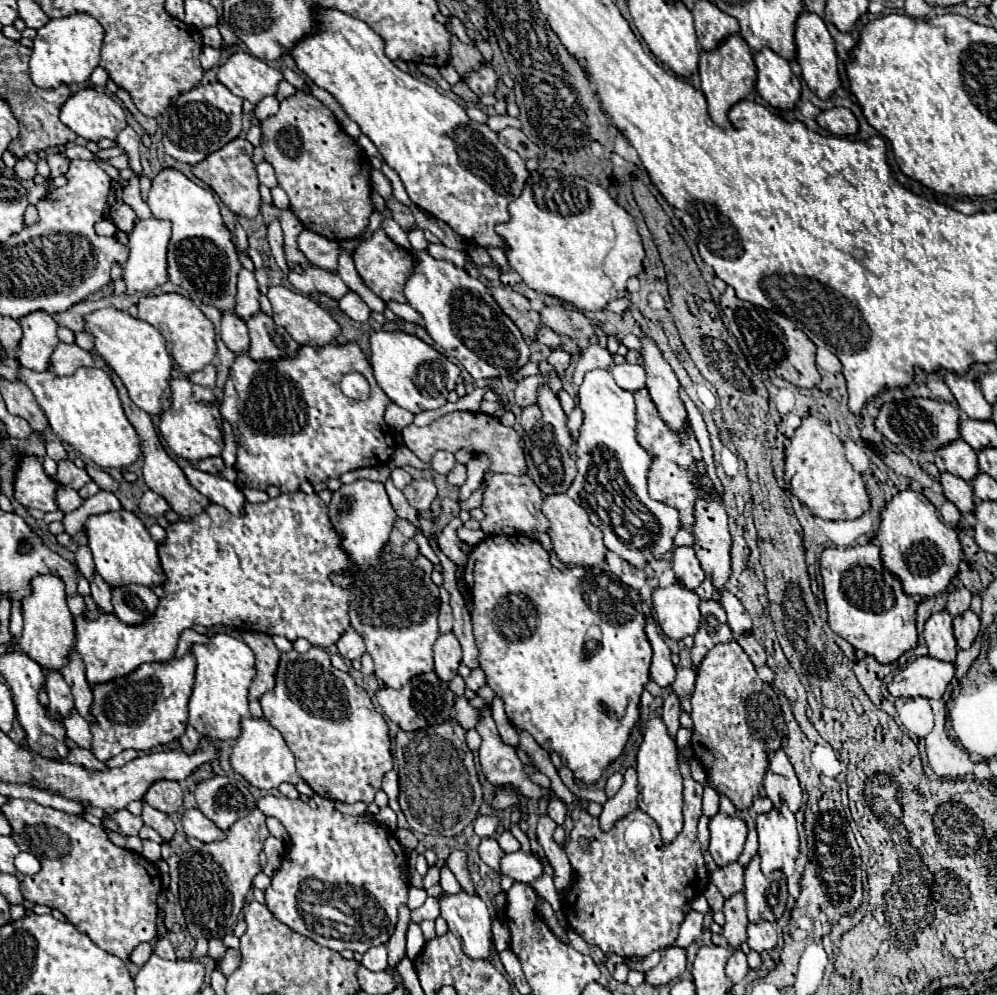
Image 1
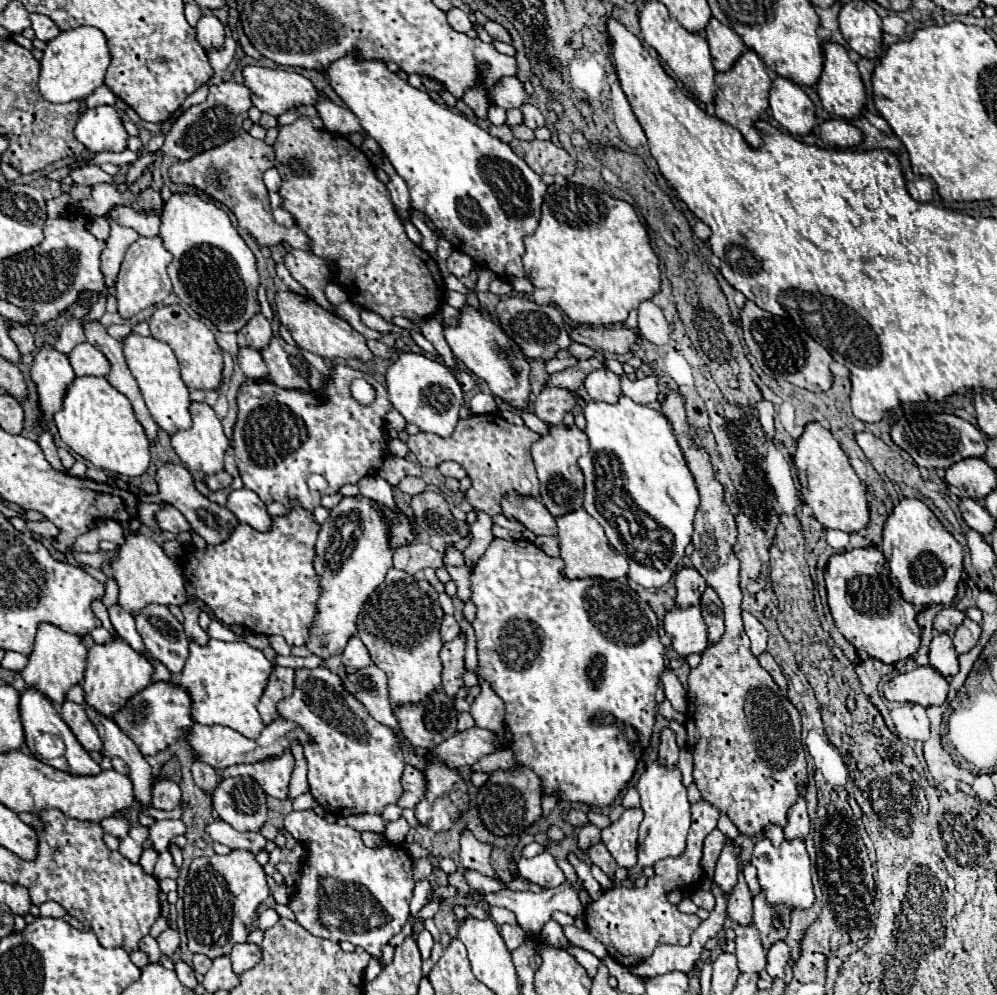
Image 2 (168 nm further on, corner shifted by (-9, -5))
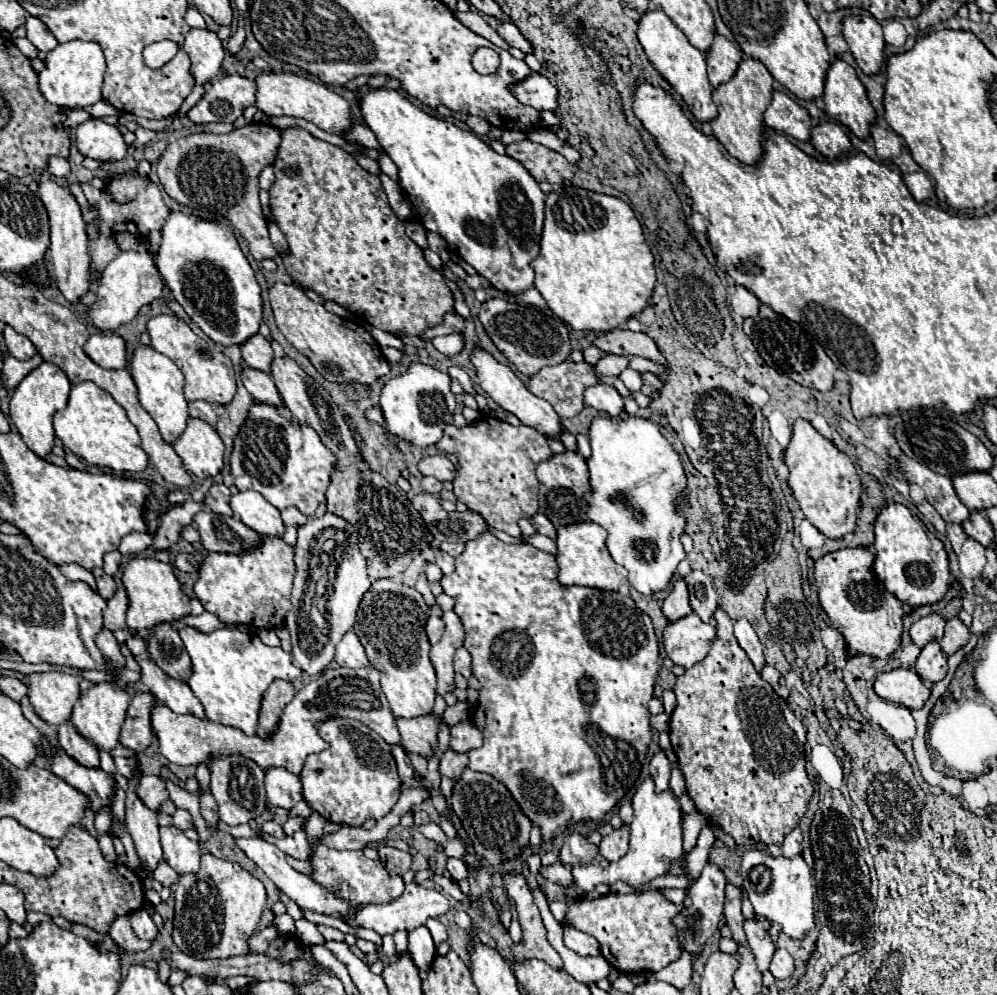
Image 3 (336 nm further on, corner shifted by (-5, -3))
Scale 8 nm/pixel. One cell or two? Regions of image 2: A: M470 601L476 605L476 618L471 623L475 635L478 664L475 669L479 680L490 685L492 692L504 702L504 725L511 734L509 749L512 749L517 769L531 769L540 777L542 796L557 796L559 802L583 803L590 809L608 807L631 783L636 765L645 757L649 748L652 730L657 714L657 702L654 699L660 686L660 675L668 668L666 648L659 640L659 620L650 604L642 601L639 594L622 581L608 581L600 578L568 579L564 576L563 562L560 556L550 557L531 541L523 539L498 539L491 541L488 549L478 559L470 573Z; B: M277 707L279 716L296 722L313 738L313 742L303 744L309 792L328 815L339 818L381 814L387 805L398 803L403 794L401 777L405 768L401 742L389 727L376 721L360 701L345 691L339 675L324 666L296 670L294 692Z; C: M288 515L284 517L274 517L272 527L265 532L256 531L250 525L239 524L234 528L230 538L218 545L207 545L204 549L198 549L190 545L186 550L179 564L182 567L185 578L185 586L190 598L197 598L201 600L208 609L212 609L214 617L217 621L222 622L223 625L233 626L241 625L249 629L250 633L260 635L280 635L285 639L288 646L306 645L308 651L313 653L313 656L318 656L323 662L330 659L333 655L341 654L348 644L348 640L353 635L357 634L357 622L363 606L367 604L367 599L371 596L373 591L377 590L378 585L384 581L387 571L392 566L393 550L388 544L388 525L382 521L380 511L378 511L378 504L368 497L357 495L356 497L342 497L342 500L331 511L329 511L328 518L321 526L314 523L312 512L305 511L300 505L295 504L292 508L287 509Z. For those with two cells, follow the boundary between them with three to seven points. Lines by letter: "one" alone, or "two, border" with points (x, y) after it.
A: one
B: one
C: two, border (320, 526), (312, 554), (312, 567), (320, 592), (305, 644)

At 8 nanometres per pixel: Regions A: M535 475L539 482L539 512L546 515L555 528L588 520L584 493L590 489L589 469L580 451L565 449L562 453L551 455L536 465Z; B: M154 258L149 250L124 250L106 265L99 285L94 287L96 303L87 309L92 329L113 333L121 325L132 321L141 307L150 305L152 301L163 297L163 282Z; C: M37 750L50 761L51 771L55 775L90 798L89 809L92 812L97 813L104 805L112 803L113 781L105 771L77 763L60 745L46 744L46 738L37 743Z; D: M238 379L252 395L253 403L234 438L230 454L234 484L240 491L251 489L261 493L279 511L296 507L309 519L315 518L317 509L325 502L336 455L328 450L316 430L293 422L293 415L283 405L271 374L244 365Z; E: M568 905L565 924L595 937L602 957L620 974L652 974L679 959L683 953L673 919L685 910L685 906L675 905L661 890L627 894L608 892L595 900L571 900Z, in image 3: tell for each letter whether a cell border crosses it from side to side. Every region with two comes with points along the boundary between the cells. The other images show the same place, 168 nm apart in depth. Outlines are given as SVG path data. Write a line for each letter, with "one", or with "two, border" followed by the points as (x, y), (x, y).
A: one
B: one
C: one
D: two, border (253, 400), (272, 405), (282, 405)
E: one

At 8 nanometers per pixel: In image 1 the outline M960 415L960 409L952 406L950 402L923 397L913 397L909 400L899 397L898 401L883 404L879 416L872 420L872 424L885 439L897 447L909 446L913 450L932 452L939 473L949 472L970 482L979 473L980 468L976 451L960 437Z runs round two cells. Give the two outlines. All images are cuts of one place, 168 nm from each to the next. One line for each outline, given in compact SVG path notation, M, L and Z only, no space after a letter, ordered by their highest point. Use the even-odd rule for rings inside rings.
M899 397L898 401L883 404L880 408L879 416L872 420L872 424L874 424L876 430L878 430L885 439L887 438L889 442L896 444L897 447L909 446L909 448L913 448L913 450L929 451L933 453L937 448L941 448L941 446L945 446L945 444L949 444L949 442L960 438L958 430L960 415L960 409L955 405L952 406L950 402L938 399L931 400L931 398L923 397L913 397L909 400L904 397Z
M961 437L937 448L932 454L939 473L949 472L970 482L980 471L976 451Z

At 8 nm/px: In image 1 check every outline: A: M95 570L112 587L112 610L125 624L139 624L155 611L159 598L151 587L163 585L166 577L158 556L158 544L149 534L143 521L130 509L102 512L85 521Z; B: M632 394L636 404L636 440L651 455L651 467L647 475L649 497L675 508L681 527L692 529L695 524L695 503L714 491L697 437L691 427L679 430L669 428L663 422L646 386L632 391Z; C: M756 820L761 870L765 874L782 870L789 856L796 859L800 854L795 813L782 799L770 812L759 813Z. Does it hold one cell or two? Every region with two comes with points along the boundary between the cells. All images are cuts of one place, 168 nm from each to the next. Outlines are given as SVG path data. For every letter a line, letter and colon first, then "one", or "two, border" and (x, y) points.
A: two, border (112, 587), (132, 582), (150, 587)
B: one
C: one

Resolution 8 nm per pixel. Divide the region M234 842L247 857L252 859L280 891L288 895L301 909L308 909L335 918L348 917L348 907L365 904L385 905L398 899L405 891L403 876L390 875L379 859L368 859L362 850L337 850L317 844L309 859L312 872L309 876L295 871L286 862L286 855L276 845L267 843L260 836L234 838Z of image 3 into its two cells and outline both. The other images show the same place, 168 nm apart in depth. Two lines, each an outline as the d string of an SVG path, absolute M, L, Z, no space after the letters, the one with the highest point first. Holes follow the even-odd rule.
M260 836L252 837L239 837L234 838L234 842L247 857L252 859L266 876L274 882L274 885L278 887L280 891L288 895L292 902L300 906L301 909L308 909L309 911L315 911L315 913L321 913L327 916L335 916L335 918L348 917L348 907L351 908L350 901L343 900L342 897L337 897L330 889L320 887L319 884L315 883L309 876L303 875L295 871L293 867L290 867L289 863L286 862L286 855L283 851L280 851L276 845L267 843Z
M317 844L309 859L312 872L309 877L320 887L330 889L337 897L350 901L350 905L385 905L398 899L405 891L403 876L390 875L379 859L368 859L362 850L337 850L325 844Z

